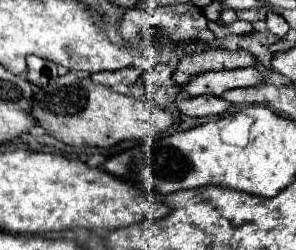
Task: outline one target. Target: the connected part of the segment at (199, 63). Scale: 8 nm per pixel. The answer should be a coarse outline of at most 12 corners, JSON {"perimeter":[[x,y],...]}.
{"perimeter":[[206,49],[178,61],[172,81],[184,85],[194,73],[240,69],[254,55],[236,49]]}

